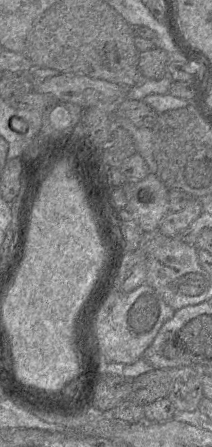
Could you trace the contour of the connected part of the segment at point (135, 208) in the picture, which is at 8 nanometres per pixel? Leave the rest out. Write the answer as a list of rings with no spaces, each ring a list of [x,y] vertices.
[[[152,173],[139,181],[128,181],[122,188],[128,216],[144,234],[157,232],[161,221],[169,212],[169,189]]]

